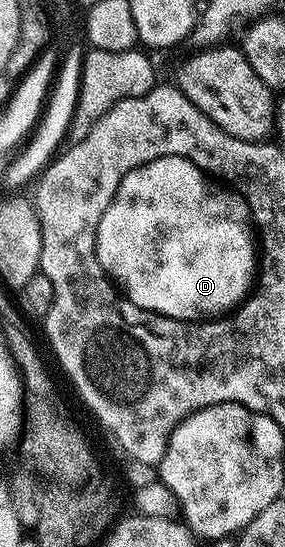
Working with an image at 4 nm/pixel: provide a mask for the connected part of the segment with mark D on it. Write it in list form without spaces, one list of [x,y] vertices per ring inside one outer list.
[[[160,157],[146,165],[135,167],[127,175],[123,175],[123,183],[119,183],[107,211],[103,211],[103,215],[99,219],[97,261],[105,276],[117,286],[125,300],[135,303],[135,307],[143,307],[147,311],[171,319],[200,323],[206,319],[216,319],[228,314],[244,302],[247,294],[255,285],[255,274],[259,269],[259,245],[255,240],[255,226],[249,215],[249,204],[238,193],[233,192],[224,184],[210,179],[200,167],[185,157]]]

